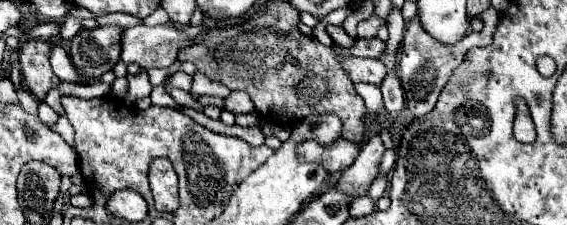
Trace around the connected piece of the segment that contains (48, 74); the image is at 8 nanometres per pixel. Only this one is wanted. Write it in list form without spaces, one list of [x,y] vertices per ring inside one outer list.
[[[35,39],[23,41],[19,45],[21,75],[23,75],[27,91],[31,91],[31,95],[37,101],[43,101],[49,89],[59,85],[59,79],[49,65],[51,49],[53,45],[49,41],[35,41]]]

